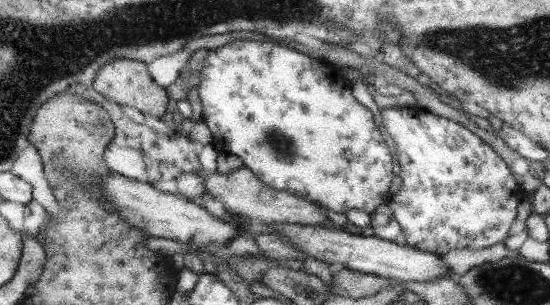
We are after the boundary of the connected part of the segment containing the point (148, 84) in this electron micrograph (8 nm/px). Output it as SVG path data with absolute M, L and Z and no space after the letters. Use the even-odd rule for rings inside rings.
M126 58L116 59L97 72L97 78L93 82L93 88L102 95L110 94L121 106L132 106L152 116L160 118L166 114L168 108L169 93L165 88L158 85L149 72L148 65L142 61L126 60Z

